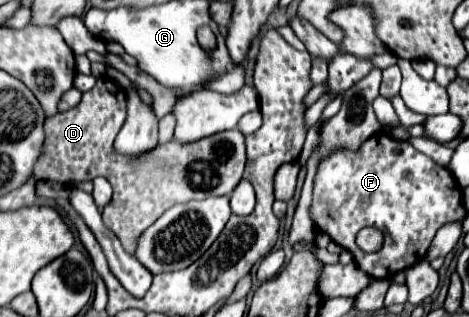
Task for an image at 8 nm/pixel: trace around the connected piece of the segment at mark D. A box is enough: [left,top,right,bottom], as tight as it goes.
[35,78,245,254]

